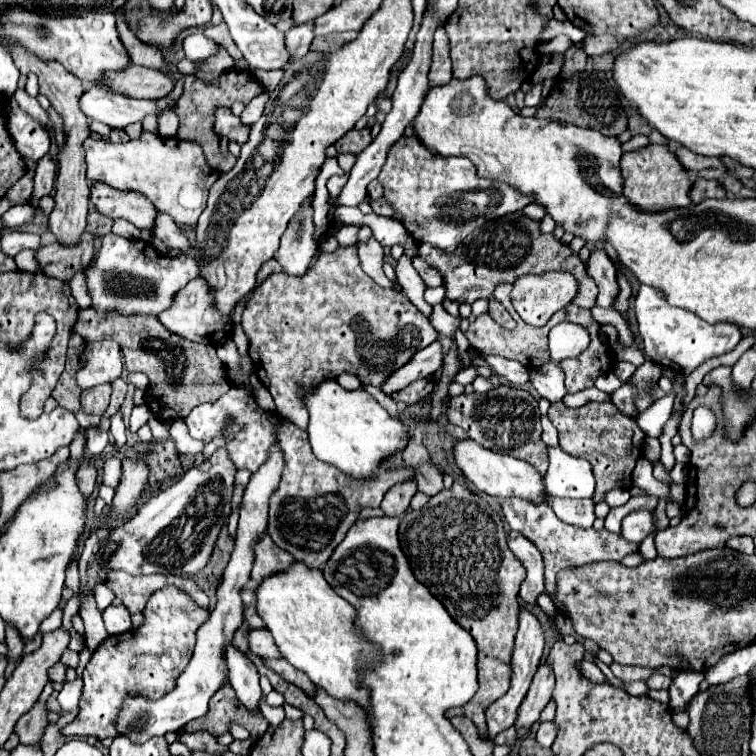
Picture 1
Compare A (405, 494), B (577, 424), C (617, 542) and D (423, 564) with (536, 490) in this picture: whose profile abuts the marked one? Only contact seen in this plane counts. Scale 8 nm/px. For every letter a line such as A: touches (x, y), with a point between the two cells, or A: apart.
A: apart
B: apart
C: touches (522, 500)
D: touches (478, 492)

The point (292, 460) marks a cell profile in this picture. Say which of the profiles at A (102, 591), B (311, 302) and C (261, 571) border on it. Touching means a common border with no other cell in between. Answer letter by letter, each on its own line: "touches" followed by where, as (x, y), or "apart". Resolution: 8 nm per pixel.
A: apart
B: touches (295, 425)
C: touches (280, 547)

